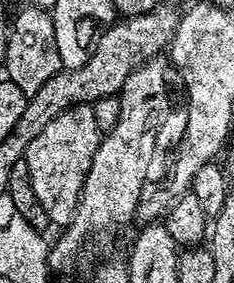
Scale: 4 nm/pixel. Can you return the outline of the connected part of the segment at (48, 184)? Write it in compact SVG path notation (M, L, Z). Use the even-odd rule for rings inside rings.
M89 104L64 110L52 118L52 122L48 122L36 138L32 138L24 157L28 162L28 178L32 178L32 190L36 190L36 198L40 198L40 206L44 206L51 225L65 226L70 223L78 209L84 178L92 166L99 143L96 114Z

